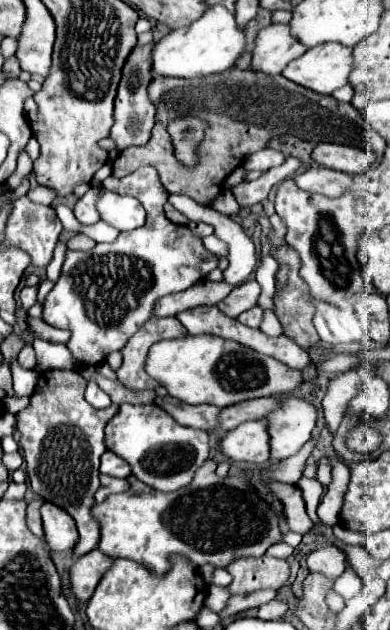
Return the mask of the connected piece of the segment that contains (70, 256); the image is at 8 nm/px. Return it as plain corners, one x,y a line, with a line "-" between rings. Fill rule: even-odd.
141,167
123,179
107,177
103,185
109,191
137,197
147,211
145,225
121,233
113,243
95,245
91,251
67,251
61,277
43,301
45,323
63,329
85,329
85,365
99,365
109,353
121,351
129,337
153,315
153,307
163,295
185,291
219,265
219,259
203,247
201,237
165,217
163,205
169,193
161,187
153,167

